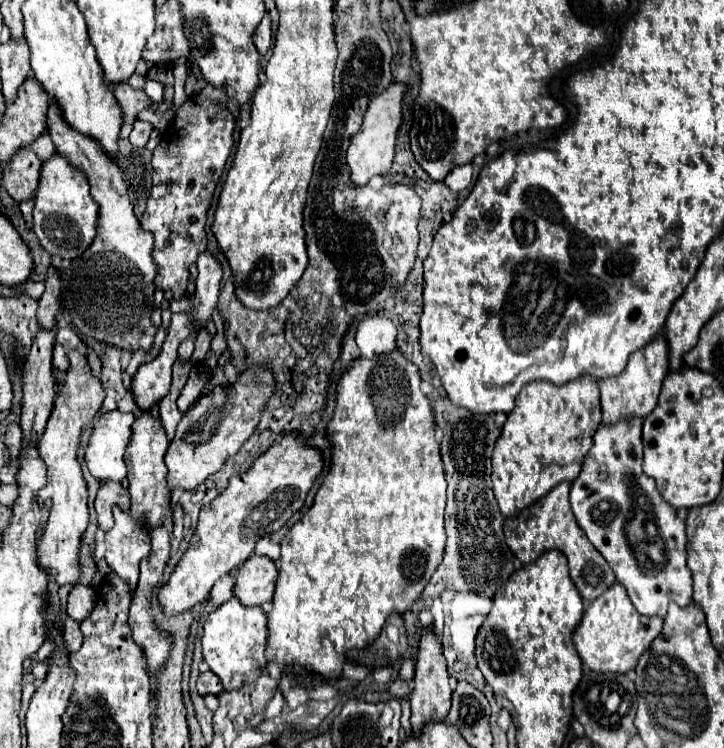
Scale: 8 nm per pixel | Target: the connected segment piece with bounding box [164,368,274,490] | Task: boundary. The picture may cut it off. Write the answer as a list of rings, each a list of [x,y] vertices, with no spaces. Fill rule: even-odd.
[[[248,368],[246,372],[242,372],[236,380],[236,384],[232,388],[224,386],[224,388],[214,388],[212,394],[202,396],[196,406],[192,410],[188,410],[184,414],[184,418],[178,422],[176,428],[176,436],[168,446],[168,452],[164,456],[164,462],[168,466],[168,484],[170,490],[182,488],[182,490],[194,490],[198,484],[202,484],[210,474],[218,472],[224,462],[234,456],[240,446],[250,438],[250,434],[254,432],[254,428],[258,426],[258,416],[266,410],[266,402],[268,398],[274,394],[274,376],[270,376],[270,368]]]

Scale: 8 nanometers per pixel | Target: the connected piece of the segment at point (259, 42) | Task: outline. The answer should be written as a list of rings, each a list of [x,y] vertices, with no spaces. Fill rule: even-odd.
[[[266,14],[254,32],[254,46],[258,48],[260,56],[264,56],[270,44],[272,44],[272,26],[270,26],[270,16]]]

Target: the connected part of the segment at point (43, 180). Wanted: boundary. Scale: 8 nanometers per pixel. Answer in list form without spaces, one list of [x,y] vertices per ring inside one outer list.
[[[58,152],[50,160],[44,160],[34,204],[34,232],[46,252],[62,258],[78,258],[96,236],[96,218],[98,204],[90,196],[86,174]]]

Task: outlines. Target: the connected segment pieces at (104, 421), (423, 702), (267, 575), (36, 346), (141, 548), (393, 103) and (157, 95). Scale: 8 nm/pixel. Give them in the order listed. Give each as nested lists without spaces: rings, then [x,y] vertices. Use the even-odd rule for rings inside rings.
[[[110,410],[98,416],[84,448],[84,462],[96,480],[124,480],[124,450],[130,442],[134,414]]]
[[[428,626],[422,628],[420,636],[420,652],[416,660],[416,674],[414,674],[414,690],[410,694],[412,704],[412,728],[422,730],[428,722],[442,722],[450,710],[450,684],[448,684],[448,670],[446,670],[446,658],[442,654],[442,644],[438,642],[436,632]]]
[[[250,556],[234,574],[234,596],[242,606],[262,606],[272,602],[278,568],[266,556]]]
[[[54,326],[52,330],[40,330],[24,362],[24,404],[22,404],[22,422],[20,422],[22,434],[30,432],[30,436],[42,436],[48,416],[52,412],[52,404],[56,396],[54,378],[52,378],[52,348],[54,348],[56,330],[58,326]]]
[[[114,506],[116,524],[106,532],[106,562],[108,566],[124,580],[130,588],[136,588],[138,582],[138,564],[150,554],[150,530],[134,520],[130,512]]]
[[[392,82],[382,94],[374,96],[364,112],[362,128],[358,134],[350,138],[350,146],[346,150],[346,164],[350,168],[350,180],[356,186],[366,184],[372,176],[388,174],[394,160],[394,144],[396,144],[396,132],[402,122],[402,98],[404,98],[406,86]]]
[[[146,78],[146,84],[144,84],[144,92],[154,100],[154,102],[162,102],[162,92],[164,92],[164,86],[152,78]]]

